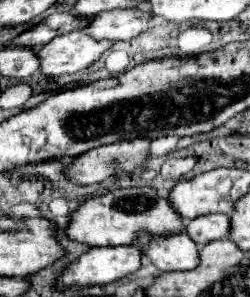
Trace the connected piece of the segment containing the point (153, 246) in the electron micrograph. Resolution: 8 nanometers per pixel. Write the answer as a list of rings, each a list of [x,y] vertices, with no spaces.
[[[140,233],[136,247],[160,271],[188,271],[198,265],[198,247],[186,233],[148,235]]]

